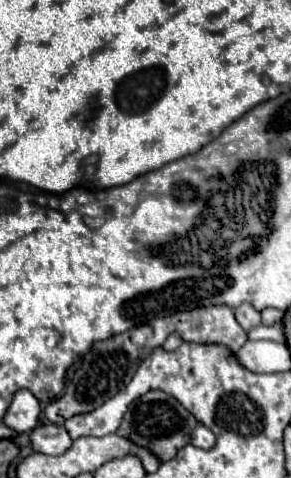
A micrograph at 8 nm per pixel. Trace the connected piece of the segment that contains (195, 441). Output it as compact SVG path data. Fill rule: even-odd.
M199 424L199 426L193 430L191 444L197 446L197 448L205 448L205 450L207 450L207 448L213 448L213 444L215 444L215 436L213 436L213 432L211 432L207 426Z

